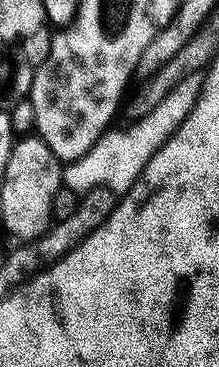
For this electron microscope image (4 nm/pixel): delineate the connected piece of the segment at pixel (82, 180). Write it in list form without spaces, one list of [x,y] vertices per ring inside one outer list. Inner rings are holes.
[[[203,71],[193,73],[185,77],[177,86],[165,96],[165,101],[157,105],[157,109],[150,110],[140,119],[128,122],[128,127],[116,126],[114,129],[108,129],[102,137],[85,153],[85,157],[75,159],[66,164],[63,168],[63,186],[68,187],[70,191],[82,197],[86,191],[92,191],[98,187],[104,187],[114,193],[116,197],[126,195],[128,189],[136,183],[153,153],[173,137],[173,133],[189,117],[197,97],[201,93],[203,84]]]

